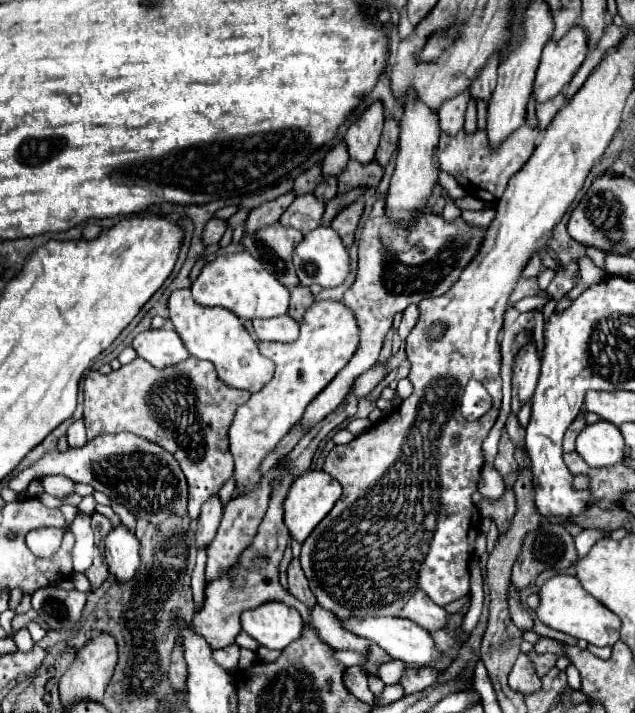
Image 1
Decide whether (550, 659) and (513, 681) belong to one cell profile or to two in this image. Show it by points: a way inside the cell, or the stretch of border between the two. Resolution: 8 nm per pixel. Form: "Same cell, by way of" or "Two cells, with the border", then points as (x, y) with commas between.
Two cells, with the border (527, 654), (528, 658), (532, 661), (533, 667), (536, 669), (538, 676), (541, 679)

